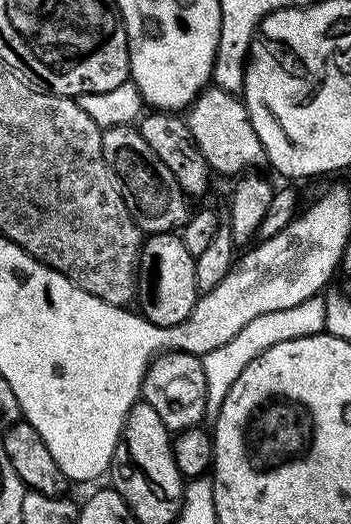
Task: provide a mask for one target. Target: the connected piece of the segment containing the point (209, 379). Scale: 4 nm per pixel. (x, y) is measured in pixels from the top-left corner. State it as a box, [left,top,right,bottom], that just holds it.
[201,296,326,416]

